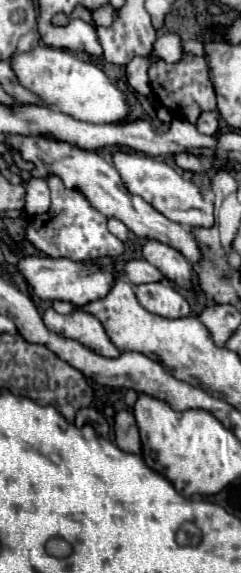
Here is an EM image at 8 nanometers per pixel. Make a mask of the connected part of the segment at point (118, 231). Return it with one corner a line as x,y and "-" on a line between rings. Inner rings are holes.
110,218
110,220
108,220
108,230
110,230
116,238
120,238
122,242
128,238
128,228
126,228
120,220
116,220
116,218

